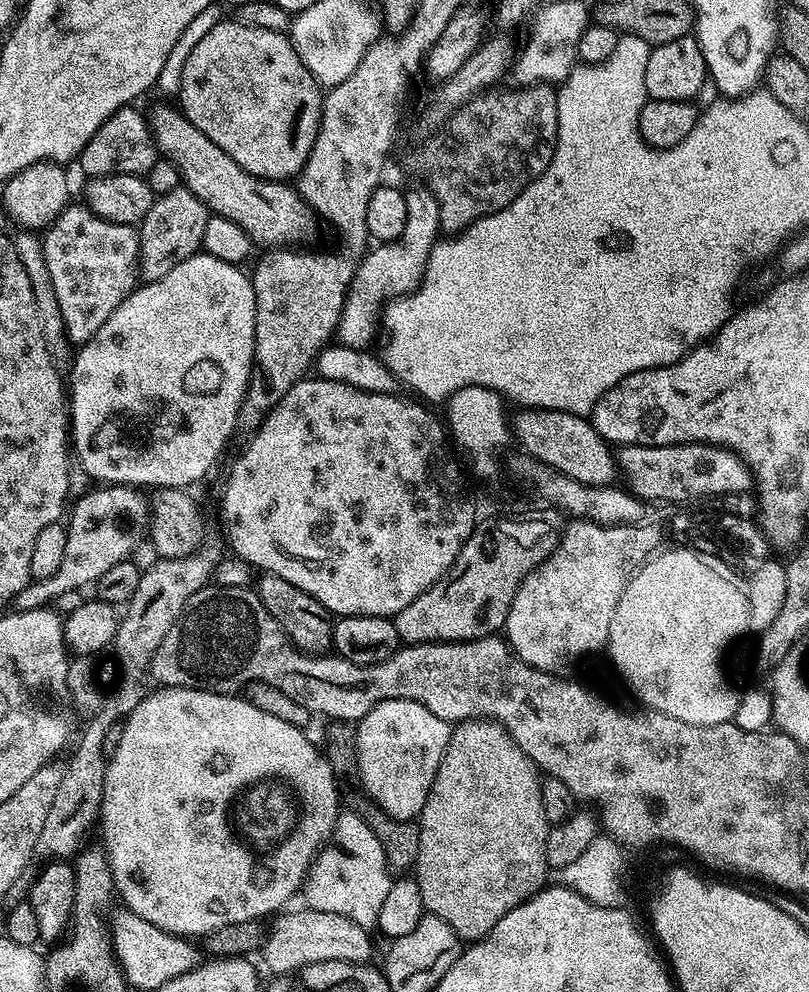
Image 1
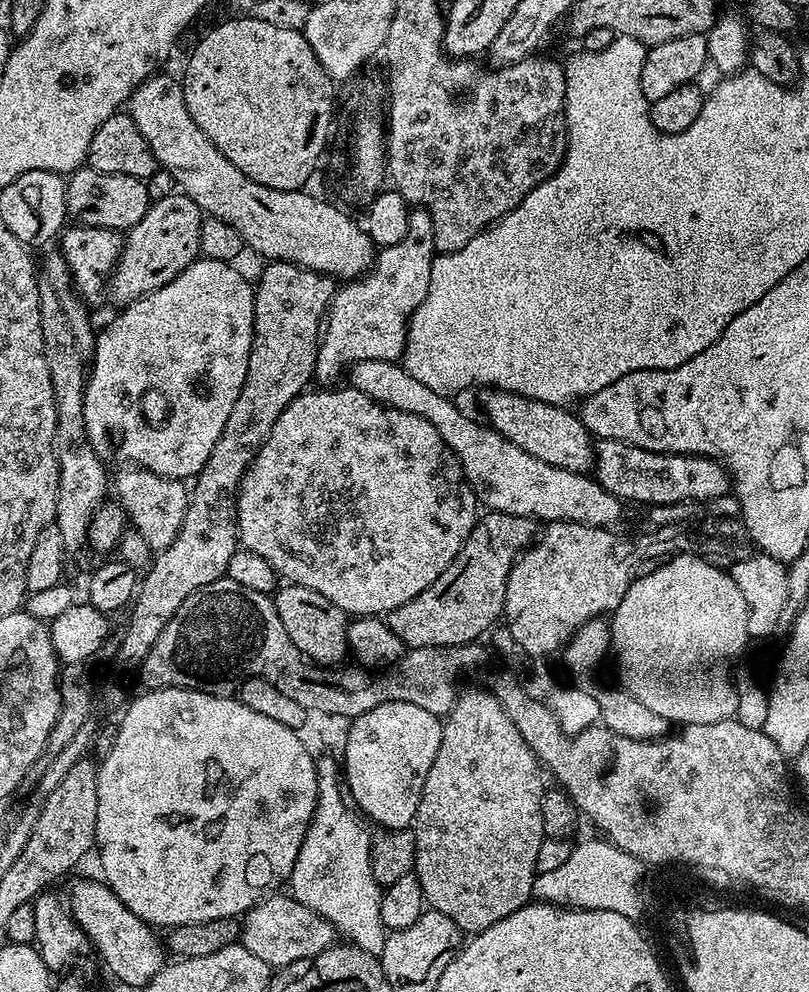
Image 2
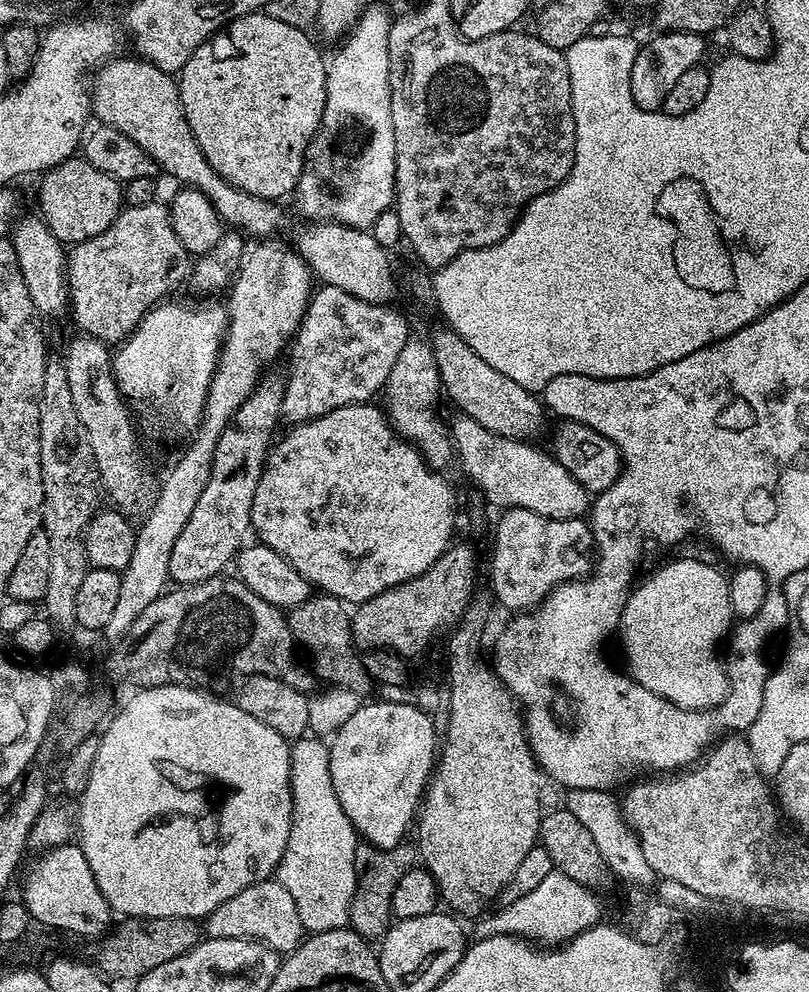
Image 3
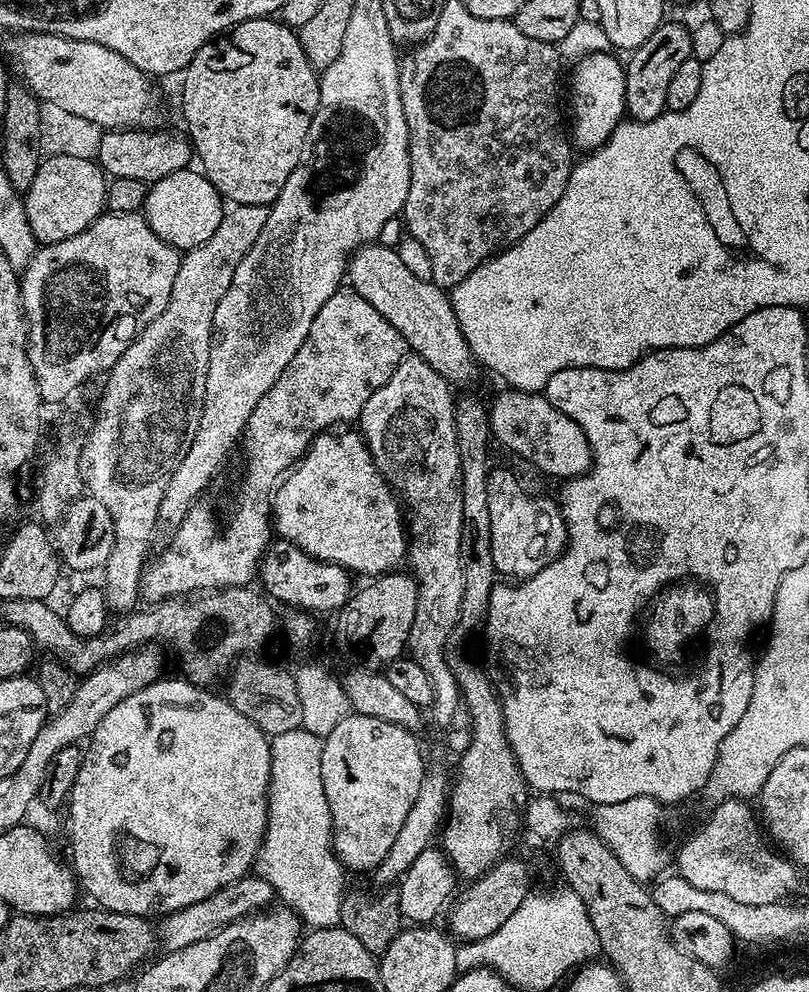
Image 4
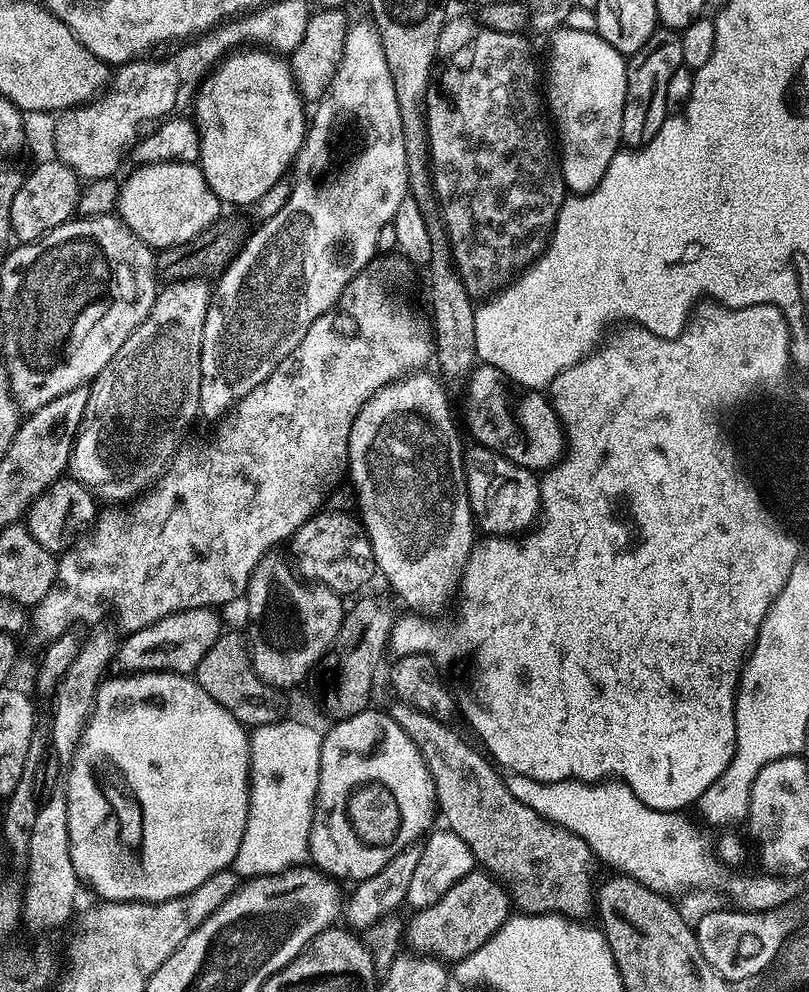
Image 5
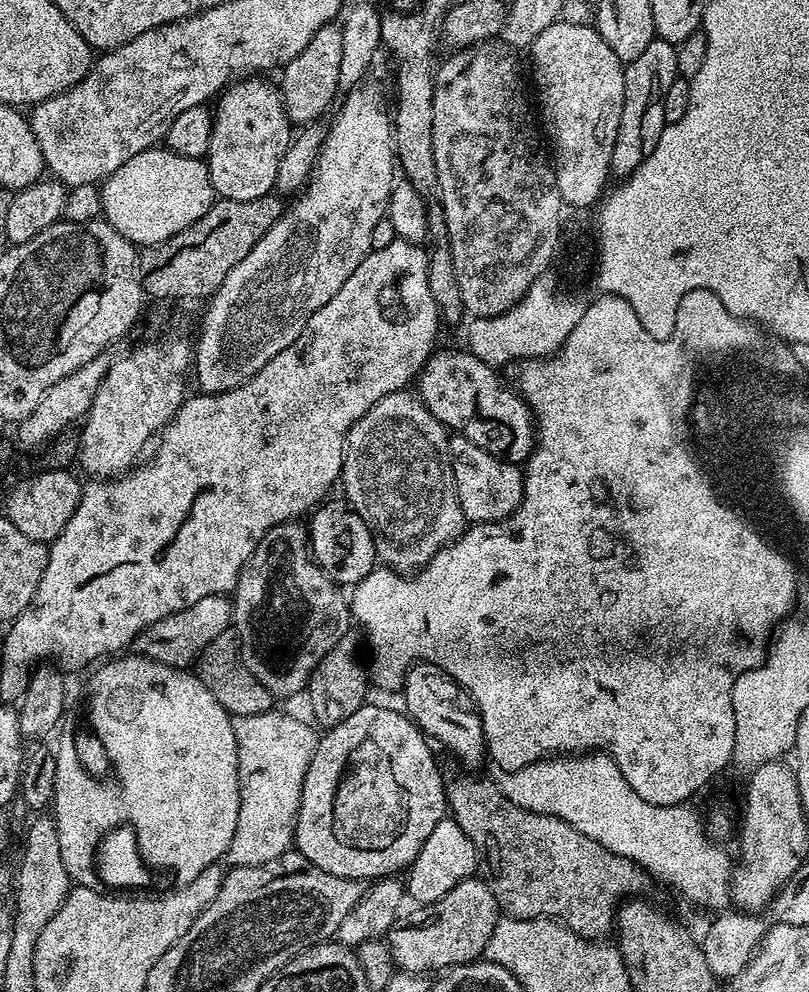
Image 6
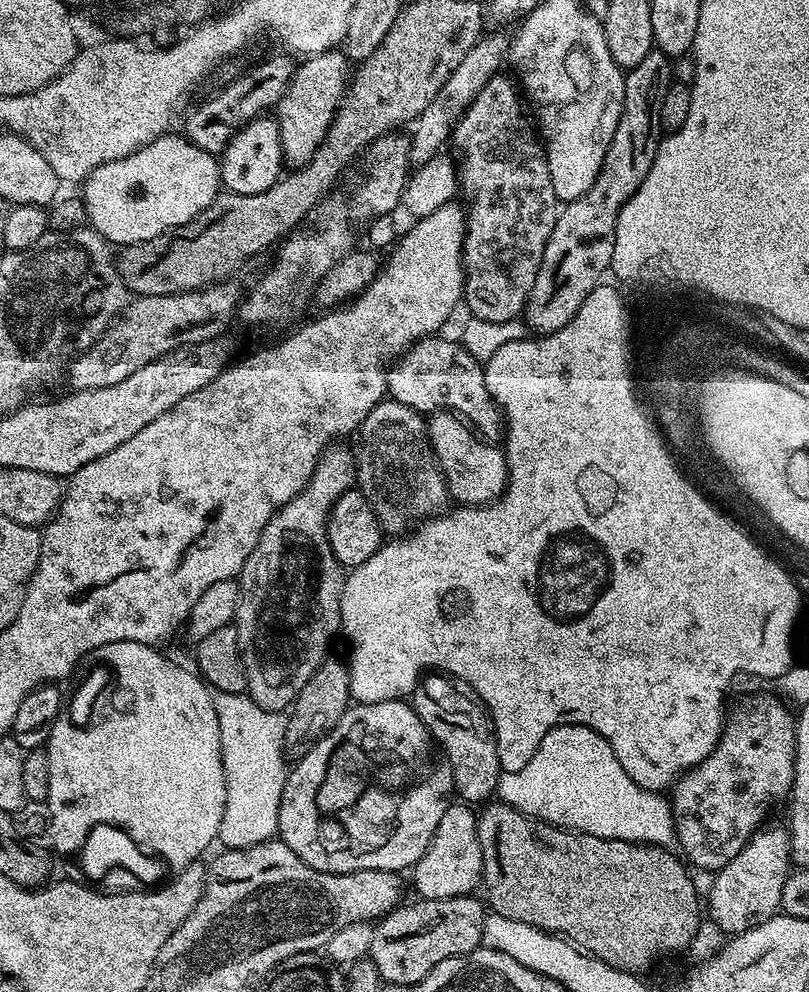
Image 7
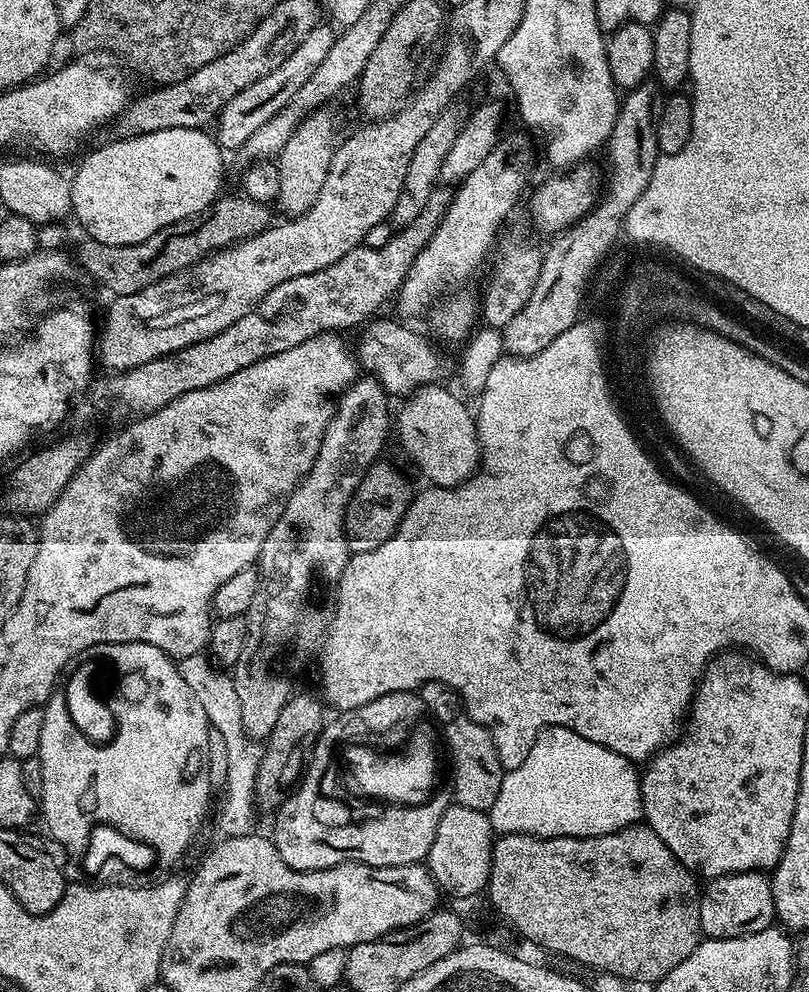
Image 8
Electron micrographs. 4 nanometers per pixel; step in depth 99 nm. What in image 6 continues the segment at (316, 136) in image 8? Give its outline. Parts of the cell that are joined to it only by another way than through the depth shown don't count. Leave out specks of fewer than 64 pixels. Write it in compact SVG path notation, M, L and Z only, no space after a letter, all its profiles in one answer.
M336 22L322 25L318 34L314 34L310 42L306 42L306 50L302 50L298 58L283 65L284 77L278 80L278 91L280 97L284 99L284 109L293 125L311 125L328 107L329 109L333 107L340 92L338 74L341 66L342 27Z

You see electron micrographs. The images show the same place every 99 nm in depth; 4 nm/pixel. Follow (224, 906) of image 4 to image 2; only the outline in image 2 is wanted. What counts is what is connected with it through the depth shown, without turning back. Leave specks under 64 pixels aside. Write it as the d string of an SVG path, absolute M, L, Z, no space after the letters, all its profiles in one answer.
M276 894L265 895L249 912L244 913L239 938L239 943L250 950L250 954L262 958L269 969L279 970L302 958L314 958L322 954L322 950L337 943L337 930L333 924L326 922L326 918L314 914L314 910L302 906L302 902L295 900L290 894L272 895Z

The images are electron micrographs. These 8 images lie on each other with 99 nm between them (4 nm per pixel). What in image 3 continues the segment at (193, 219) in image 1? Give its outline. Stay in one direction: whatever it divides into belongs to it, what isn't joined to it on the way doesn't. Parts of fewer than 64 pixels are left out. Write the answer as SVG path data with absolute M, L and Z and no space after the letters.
M153 202L146 206L125 207L102 234L71 245L66 256L66 275L74 297L70 306L80 315L80 324L84 327L81 329L109 346L116 346L128 339L153 305L167 301L173 295L171 292L183 280L185 283L189 279L190 253L174 230L169 209L165 205L163 208L160 202Z

